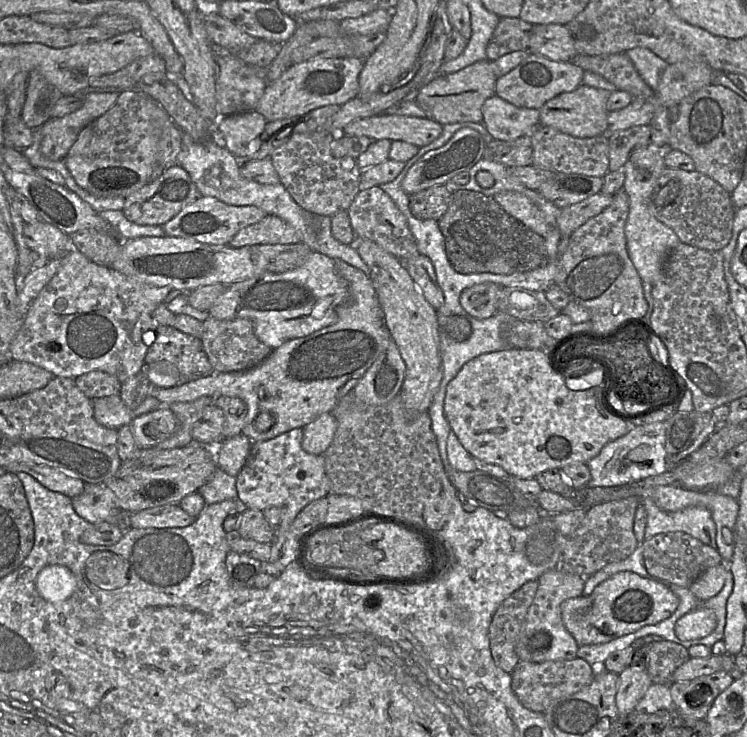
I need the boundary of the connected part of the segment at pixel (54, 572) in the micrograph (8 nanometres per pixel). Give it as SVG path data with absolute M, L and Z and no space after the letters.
M47 565L37 575L39 594L51 603L68 599L76 589L76 578L65 566Z

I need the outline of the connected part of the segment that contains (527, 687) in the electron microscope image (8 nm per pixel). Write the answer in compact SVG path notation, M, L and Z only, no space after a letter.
M579 657L542 663L519 661L511 672L511 688L524 707L543 713L551 701L582 690L592 682L594 676L595 669Z

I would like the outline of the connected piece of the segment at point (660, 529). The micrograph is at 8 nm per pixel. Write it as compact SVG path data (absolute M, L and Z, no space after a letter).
M651 498L642 499L641 503L647 513L645 540L661 533L685 532L717 549L716 525L708 509L696 506L667 512L660 509Z

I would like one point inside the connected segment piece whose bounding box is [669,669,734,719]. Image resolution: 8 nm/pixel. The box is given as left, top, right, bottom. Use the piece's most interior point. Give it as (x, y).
(694, 697)

